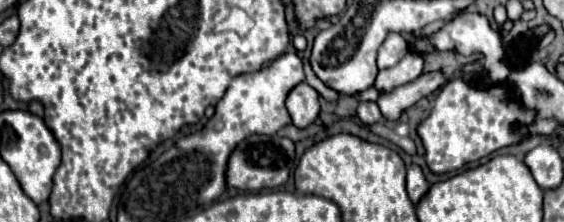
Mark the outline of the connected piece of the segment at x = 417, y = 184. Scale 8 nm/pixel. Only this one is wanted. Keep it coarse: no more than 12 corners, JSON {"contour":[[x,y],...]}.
{"contour":[[417,165],[407,169],[407,193],[413,205],[423,199],[429,183]]}

